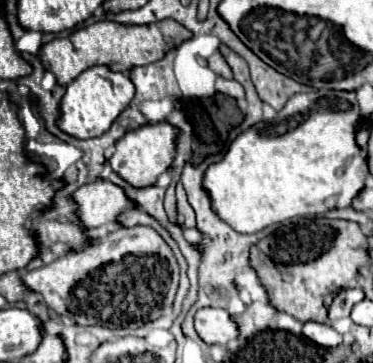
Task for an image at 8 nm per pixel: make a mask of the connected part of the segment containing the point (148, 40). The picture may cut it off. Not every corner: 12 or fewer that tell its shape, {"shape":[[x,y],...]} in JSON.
{"shape":[[99,21],[45,43],[41,59],[67,85],[93,65],[161,61],[193,33]]}

